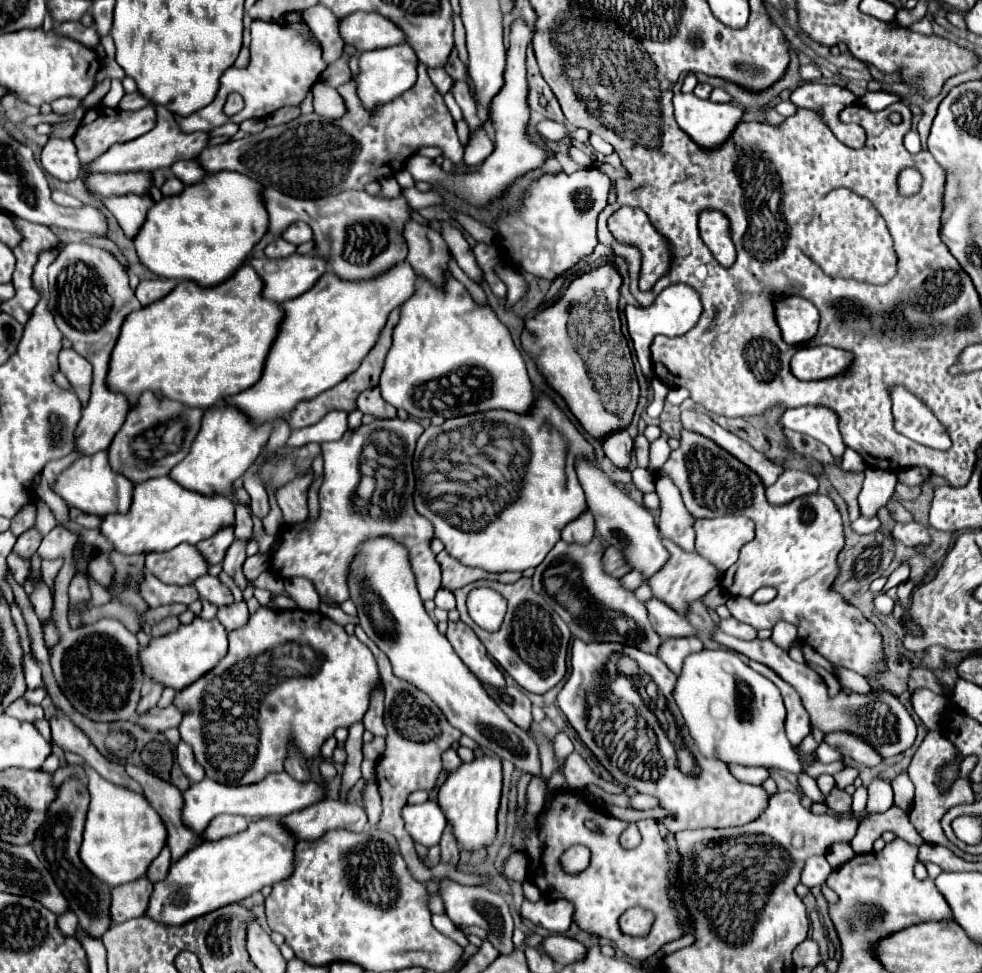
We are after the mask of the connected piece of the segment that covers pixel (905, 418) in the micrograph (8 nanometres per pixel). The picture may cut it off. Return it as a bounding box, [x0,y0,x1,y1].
[890,387,946,445]

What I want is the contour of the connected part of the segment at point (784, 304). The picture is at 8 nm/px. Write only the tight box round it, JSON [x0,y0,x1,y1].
[774,297,818,345]

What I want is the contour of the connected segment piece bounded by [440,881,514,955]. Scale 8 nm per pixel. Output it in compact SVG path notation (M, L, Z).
M442 881L440 897L444 901L446 915L452 919L454 925L476 925L476 927L486 929L490 933L488 935L490 943L496 945L496 949L500 949L502 955L506 955L514 949L514 945L512 945L514 921L512 921L512 915L510 915L510 907L500 893L496 893L496 891L492 891L484 885L466 887L466 885L460 885L456 881Z

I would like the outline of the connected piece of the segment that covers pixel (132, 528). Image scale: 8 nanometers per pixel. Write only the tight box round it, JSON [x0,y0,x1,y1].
[100,477,236,553]

